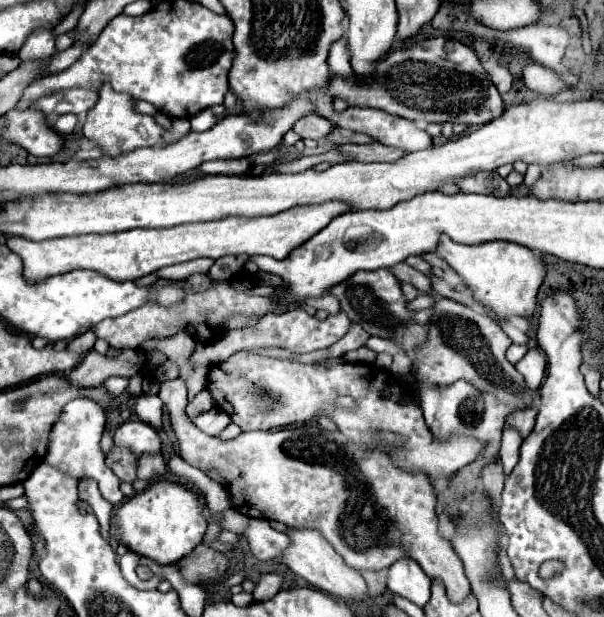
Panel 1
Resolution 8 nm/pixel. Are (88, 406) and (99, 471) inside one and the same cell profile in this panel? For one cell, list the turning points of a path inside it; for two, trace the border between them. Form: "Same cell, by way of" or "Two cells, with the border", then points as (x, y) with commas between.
Same cell, by way of (94, 424), (96, 456)

